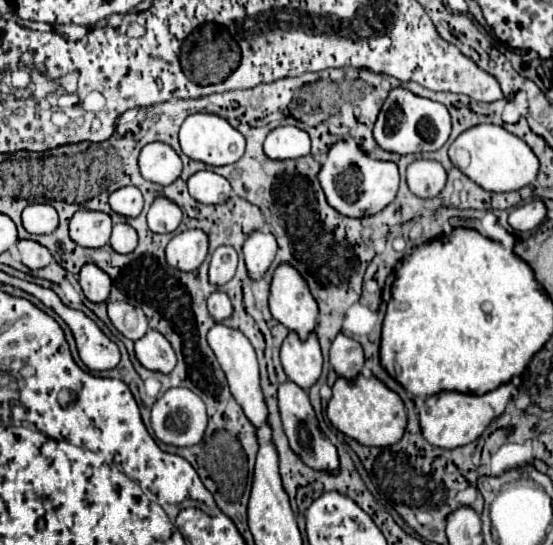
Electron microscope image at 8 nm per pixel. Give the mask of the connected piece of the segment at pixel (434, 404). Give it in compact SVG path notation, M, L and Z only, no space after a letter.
M508 383L508 385L500 385L498 389L484 393L484 395L466 395L466 393L456 393L456 391L444 391L434 397L428 397L424 401L416 399L422 435L428 443L432 443L434 447L442 447L442 449L456 449L456 447L468 445L482 435L482 431L492 423L492 419L496 419L504 413L506 403L512 399L512 393L514 393L514 387Z

